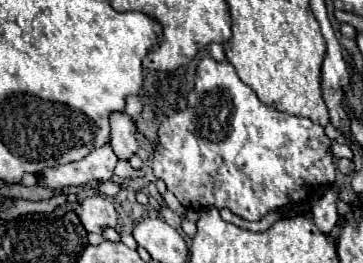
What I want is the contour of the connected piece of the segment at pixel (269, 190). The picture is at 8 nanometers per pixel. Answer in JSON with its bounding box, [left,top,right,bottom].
[154,54,336,220]

